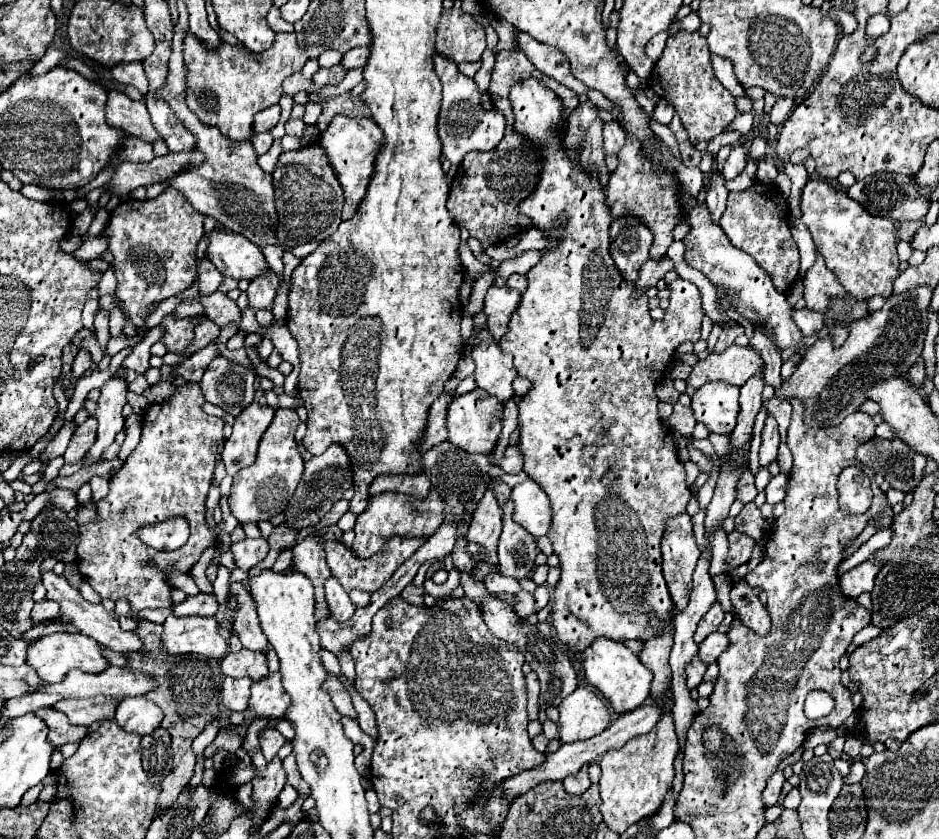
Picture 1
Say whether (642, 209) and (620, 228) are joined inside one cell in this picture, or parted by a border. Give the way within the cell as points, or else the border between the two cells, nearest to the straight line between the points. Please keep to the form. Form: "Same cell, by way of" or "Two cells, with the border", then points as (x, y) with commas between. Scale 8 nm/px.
Two cells, with the border (614, 220), (618, 218), (636, 218), (636, 220), (639, 223), (642, 223), (652, 233), (652, 245), (649, 251), (650, 260)

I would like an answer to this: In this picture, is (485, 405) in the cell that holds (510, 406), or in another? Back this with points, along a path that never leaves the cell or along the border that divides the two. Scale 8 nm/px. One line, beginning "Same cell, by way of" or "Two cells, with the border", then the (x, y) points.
Two cells, with the border (488, 456), (491, 455), (491, 453), (493, 453), (500, 439), (500, 434), (502, 431), (502, 416), (504, 404)

